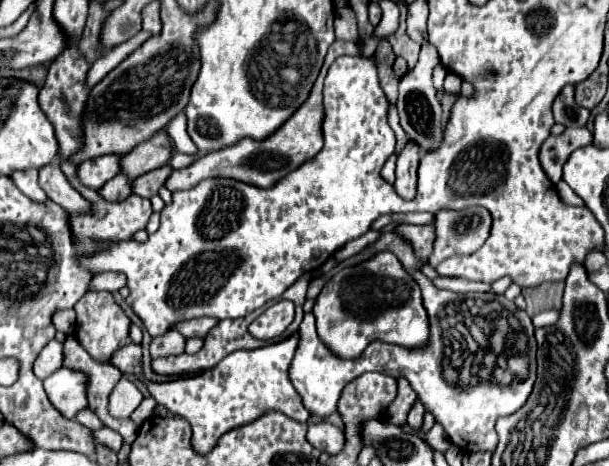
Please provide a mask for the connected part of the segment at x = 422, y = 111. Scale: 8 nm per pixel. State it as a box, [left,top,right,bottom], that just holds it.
[397,43,443,151]

